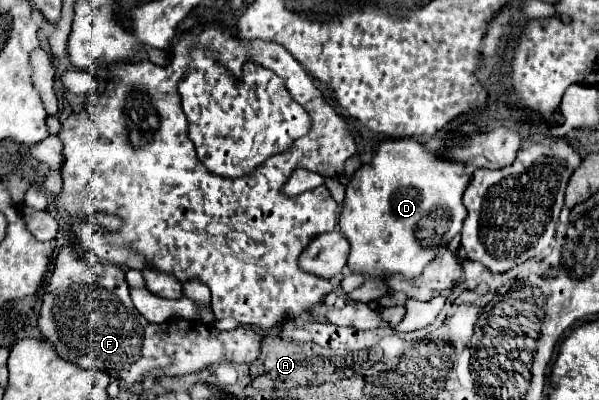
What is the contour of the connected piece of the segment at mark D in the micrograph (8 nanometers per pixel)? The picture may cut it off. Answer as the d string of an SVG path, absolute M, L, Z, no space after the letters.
M386 139L386 141L382 141L382 143L378 145L372 161L370 161L368 165L362 165L362 167L354 173L350 185L346 187L346 197L344 197L344 205L342 205L342 213L340 213L340 221L338 221L338 223L340 223L342 233L344 233L344 235L348 237L348 241L350 241L350 263L348 263L350 271L364 273L364 275L372 275L372 277L382 277L382 279L386 279L386 277L390 277L390 275L396 275L396 273L400 273L400 275L404 275L404 277L416 277L416 275L420 275L422 269L436 257L436 253L438 253L438 249L440 249L440 241L444 241L446 237L448 237L448 241L450 241L456 233L460 233L462 223L464 223L464 219L466 219L466 207L464 207L464 203L462 203L462 193L464 193L464 189L468 187L468 183L470 183L470 175L464 171L464 163L446 159L446 157L442 157L442 155L436 155L434 151L426 151L424 145L422 145L418 139Z

